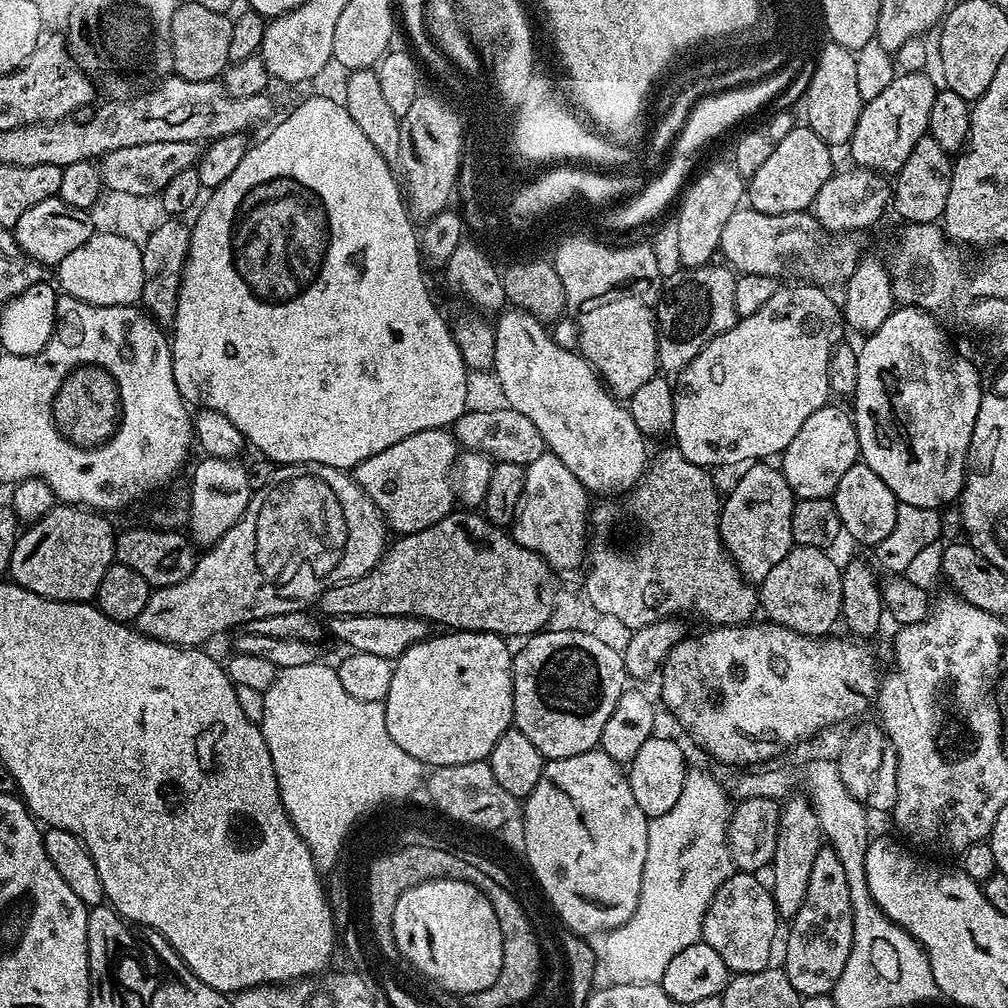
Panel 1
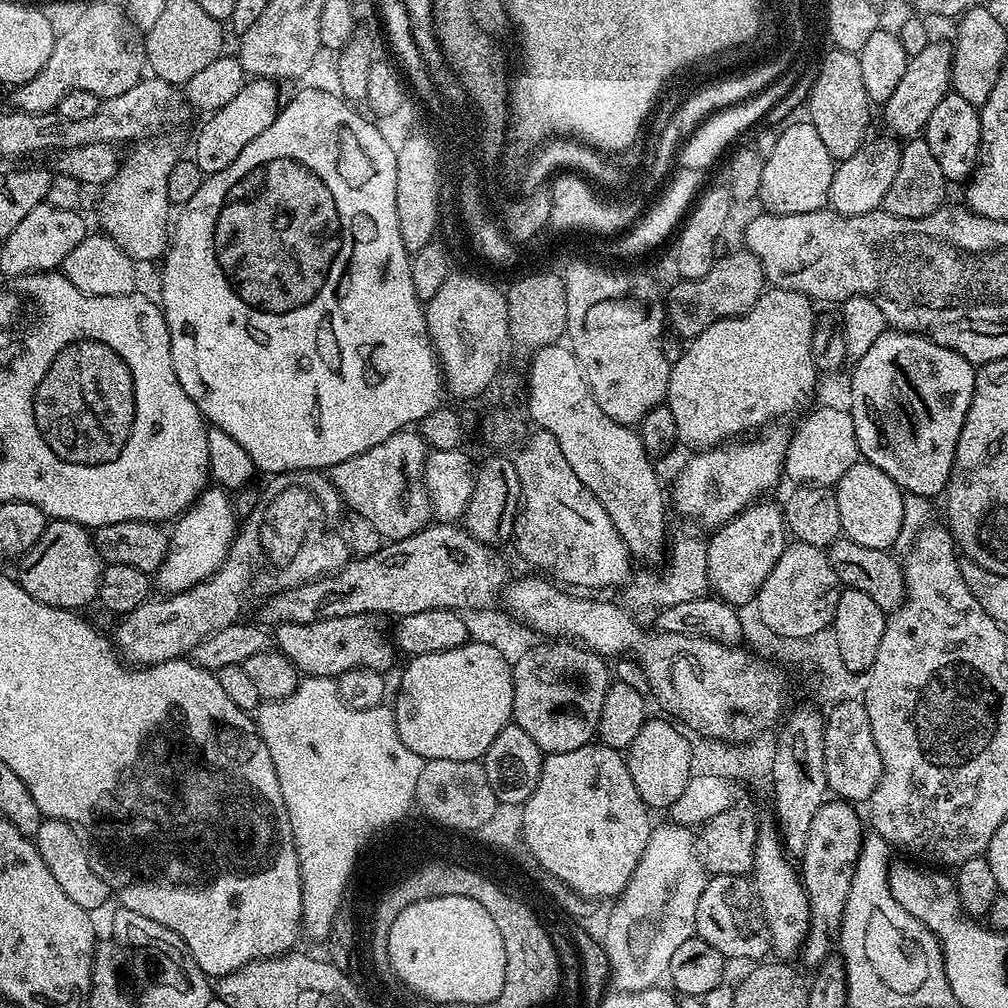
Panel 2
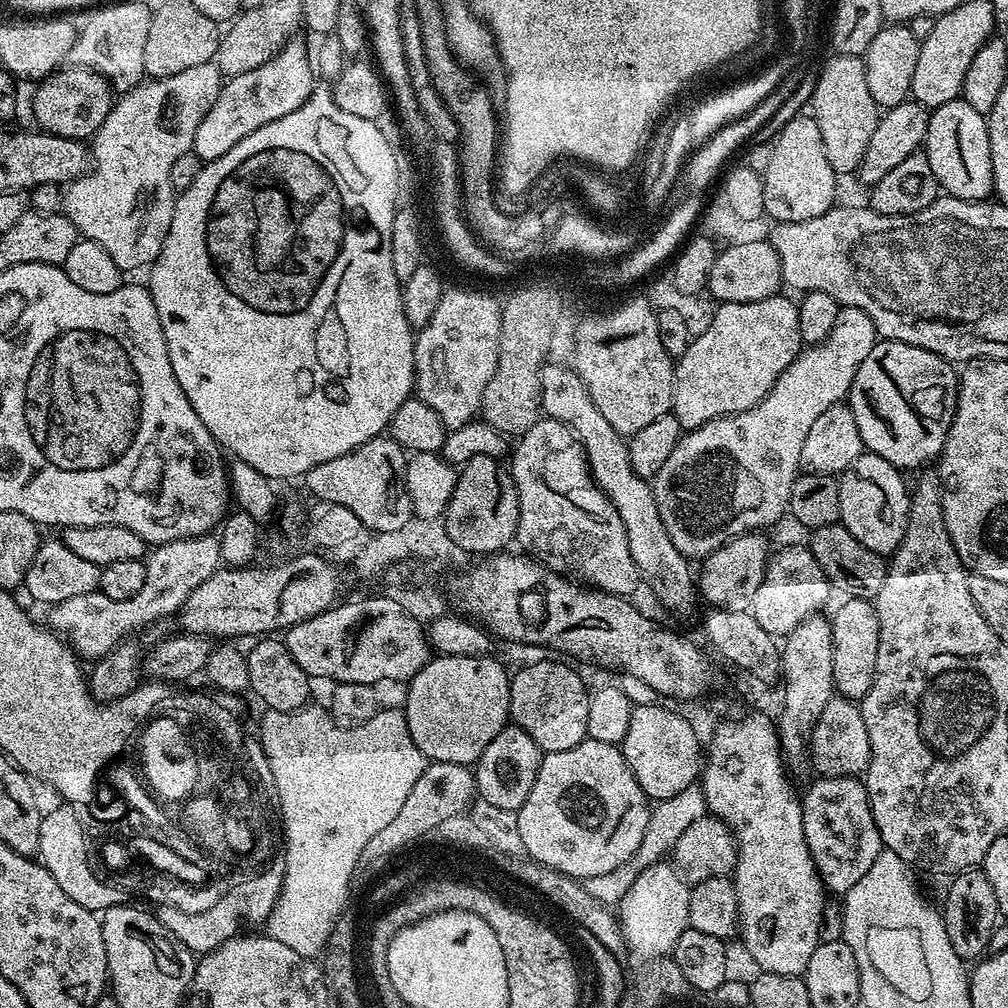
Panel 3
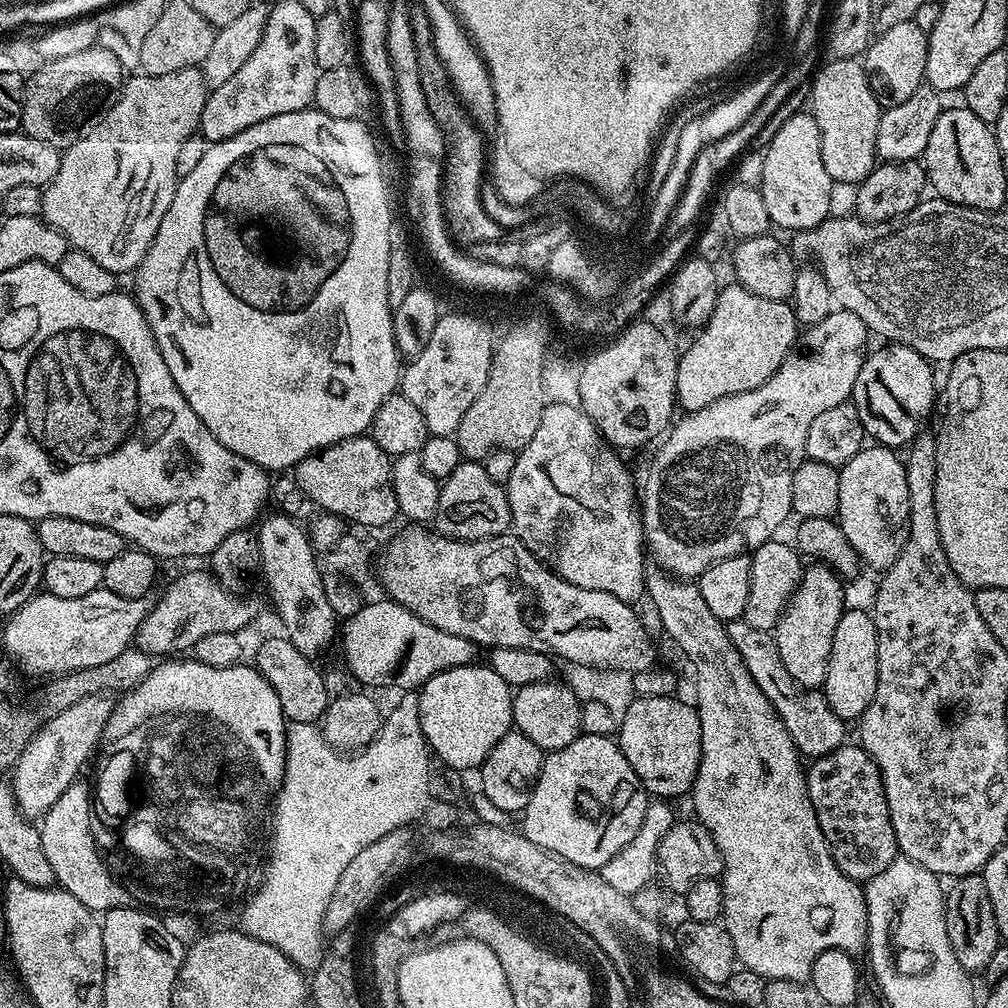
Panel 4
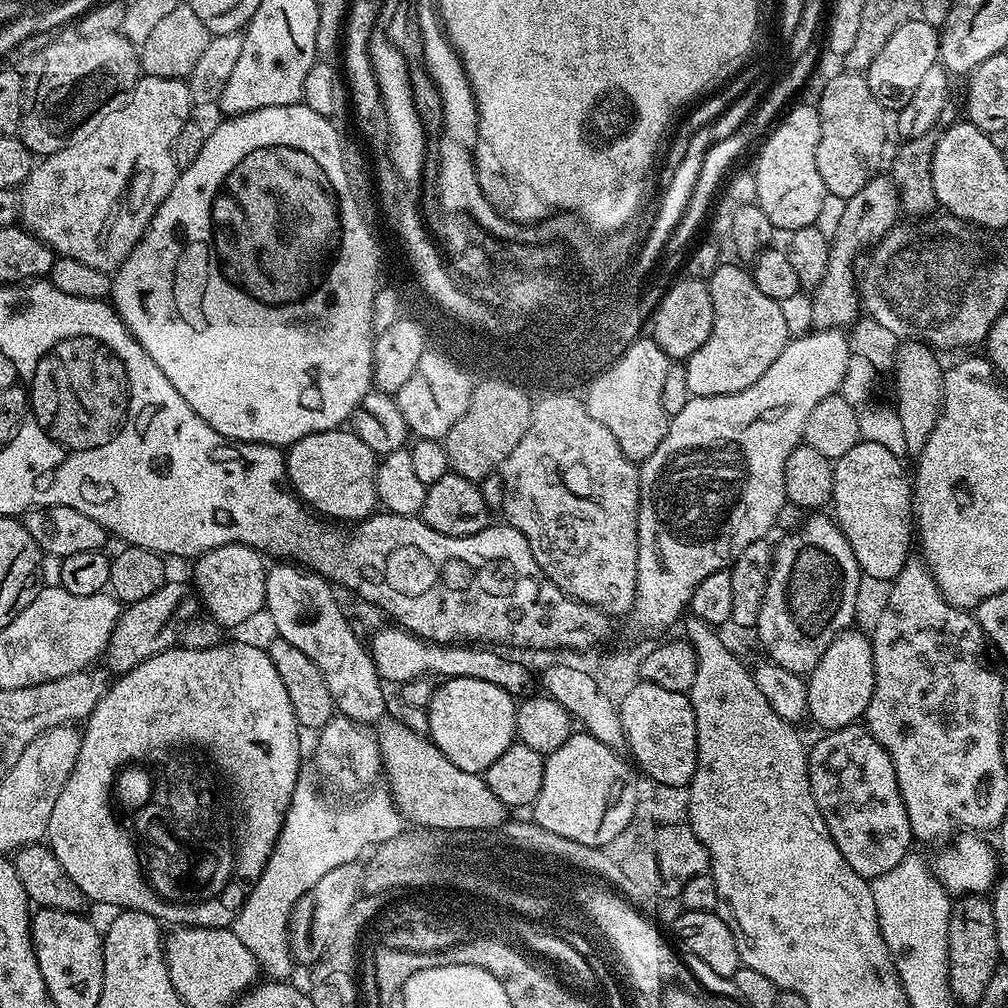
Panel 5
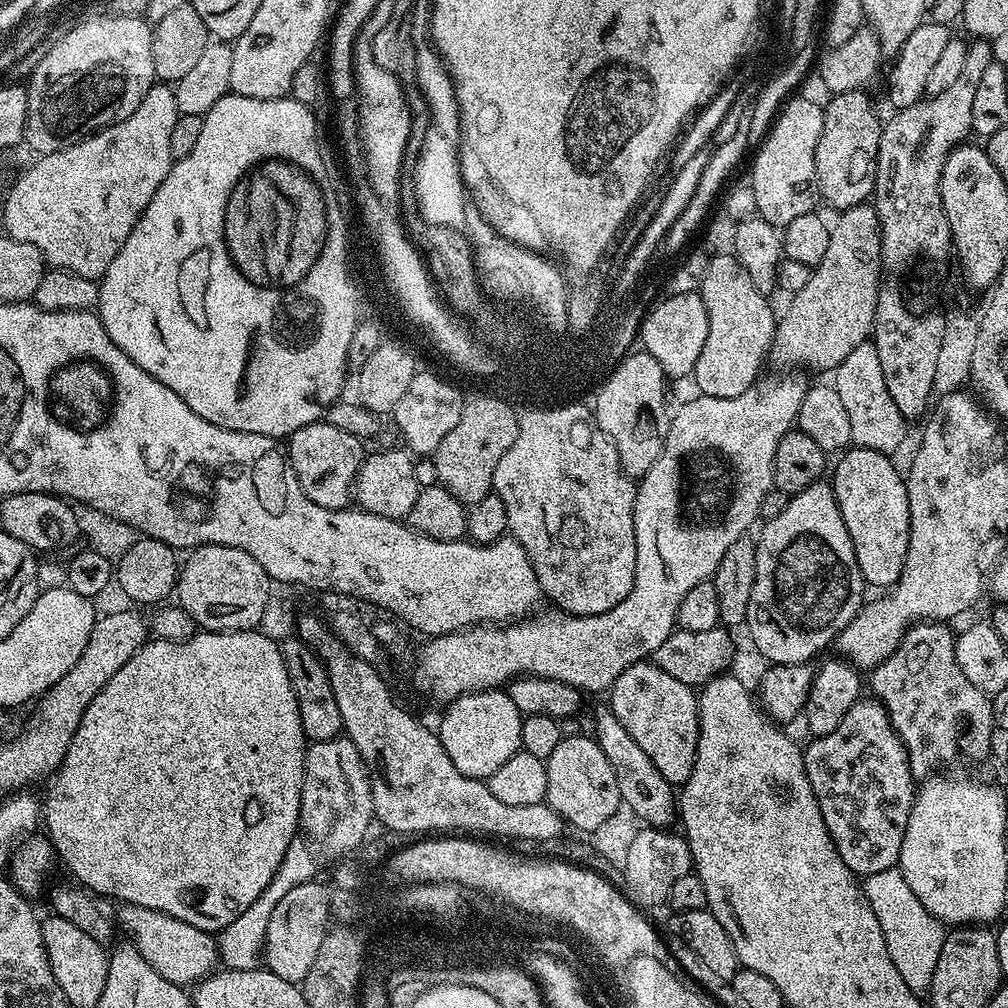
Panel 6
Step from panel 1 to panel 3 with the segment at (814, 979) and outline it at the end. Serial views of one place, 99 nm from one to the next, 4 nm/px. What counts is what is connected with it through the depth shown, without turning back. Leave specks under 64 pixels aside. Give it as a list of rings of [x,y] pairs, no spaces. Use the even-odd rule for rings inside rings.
[[[820,776],[802,792],[800,805],[806,846],[814,858],[820,881],[829,893],[848,892],[850,886],[854,886],[854,882],[858,882],[858,878],[874,866],[874,858],[885,851],[863,779],[855,776]]]

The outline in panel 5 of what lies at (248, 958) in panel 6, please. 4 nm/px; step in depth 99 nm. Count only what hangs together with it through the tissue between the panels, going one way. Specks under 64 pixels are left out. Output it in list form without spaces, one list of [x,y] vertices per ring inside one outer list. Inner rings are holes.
[[[301,774],[301,776],[298,778],[298,782],[294,786],[294,794],[290,798],[290,806],[284,815],[284,825],[278,834],[274,850],[270,854],[270,858],[266,862],[266,866],[262,870],[262,874],[259,878],[257,878],[256,881],[254,881],[254,883],[251,885],[250,891],[247,893],[247,895],[245,895],[244,904],[240,908],[240,911],[237,912],[236,919],[233,920],[230,925],[232,932],[234,934],[238,934],[238,938],[242,941],[242,946],[246,946],[246,950],[250,950],[250,954],[254,954],[259,971],[263,973],[263,975],[265,972],[265,974],[268,975],[265,977],[271,978],[276,982],[287,981],[289,977],[291,977],[288,975],[291,974],[292,968],[294,969],[292,948],[288,944],[288,917],[292,915],[293,906],[295,906],[295,904],[299,902],[299,900],[303,898],[303,896],[307,894],[307,892],[309,892],[309,890],[311,890],[311,888],[313,888],[313,886],[315,886],[316,883],[322,879],[323,876],[325,876],[325,874],[330,874],[330,870],[334,870],[343,864],[351,864],[353,862],[359,861],[361,859],[359,857],[360,855],[363,854],[364,856],[369,850],[374,849],[377,844],[384,843],[388,839],[394,839],[396,835],[404,831],[406,828],[404,815],[402,815],[399,809],[396,808],[396,803],[392,800],[391,792],[387,790],[381,790],[381,792],[372,790],[367,794],[361,795],[359,798],[353,799],[351,802],[340,802],[344,804],[331,804],[331,802],[328,801],[318,789],[316,789],[317,777],[315,775],[312,776],[308,776],[308,774]]]

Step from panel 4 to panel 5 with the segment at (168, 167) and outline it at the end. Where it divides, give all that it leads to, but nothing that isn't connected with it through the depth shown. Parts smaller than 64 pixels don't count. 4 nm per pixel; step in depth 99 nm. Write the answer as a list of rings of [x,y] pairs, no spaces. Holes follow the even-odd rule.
[[[141,75],[130,99],[102,121],[94,134],[86,134],[86,138],[66,146],[66,150],[43,157],[33,167],[19,189],[23,227],[47,244],[56,256],[74,258],[74,262],[94,266],[94,270],[115,273],[126,262],[150,218],[154,218],[158,206],[174,186],[178,169],[172,147],[182,126],[190,122],[191,112],[194,105],[187,79]]]

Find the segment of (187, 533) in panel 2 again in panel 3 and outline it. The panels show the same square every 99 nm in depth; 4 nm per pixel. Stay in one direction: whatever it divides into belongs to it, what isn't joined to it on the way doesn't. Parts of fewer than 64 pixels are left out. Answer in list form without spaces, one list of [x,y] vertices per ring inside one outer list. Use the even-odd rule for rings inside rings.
[[[212,534],[158,544],[153,552],[156,553],[153,556],[151,553],[146,560],[146,586],[142,586],[134,598],[106,598],[106,594],[99,590],[90,594],[77,594],[75,598],[66,598],[66,602],[51,605],[47,609],[47,627],[60,633],[71,644],[73,652],[85,661],[101,660],[129,634],[136,634],[132,632],[163,616],[175,617],[188,603],[190,594],[194,594],[194,590],[198,590],[198,586],[202,586],[202,582],[206,582],[206,578],[210,578],[222,564],[220,541]]]

